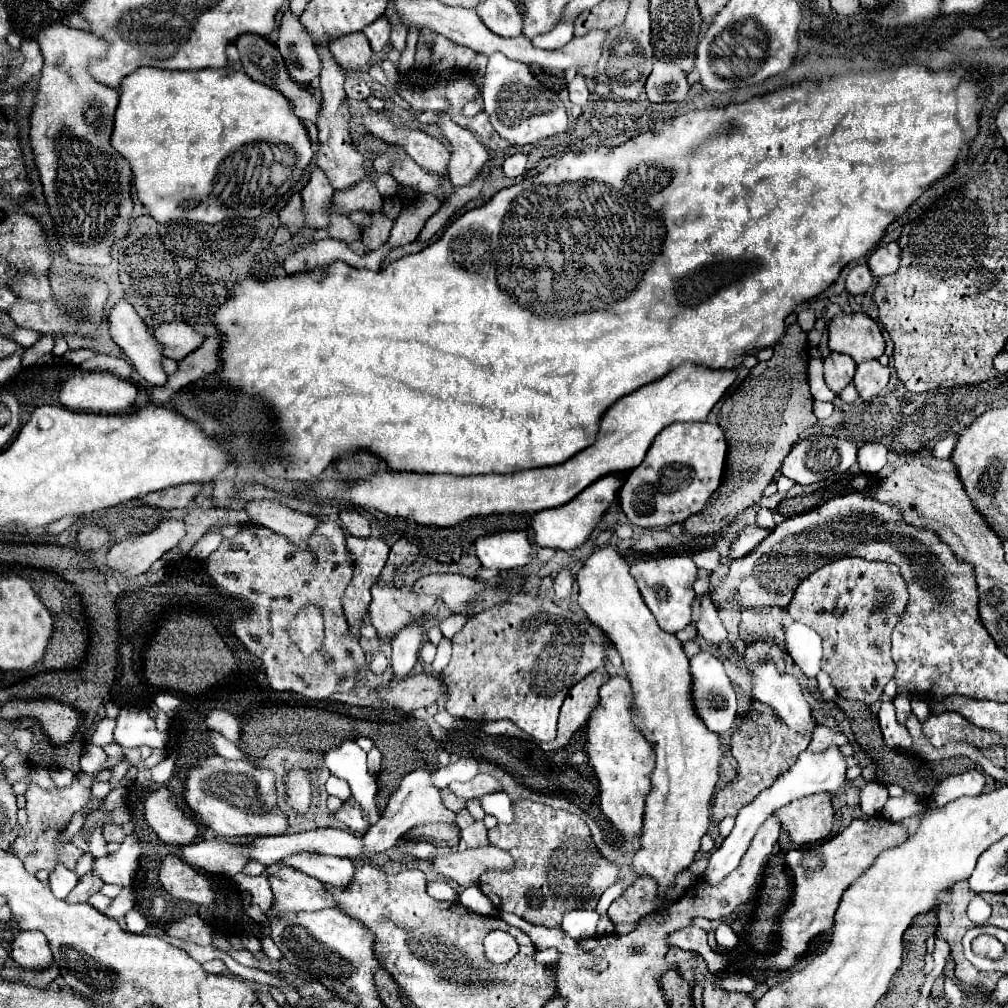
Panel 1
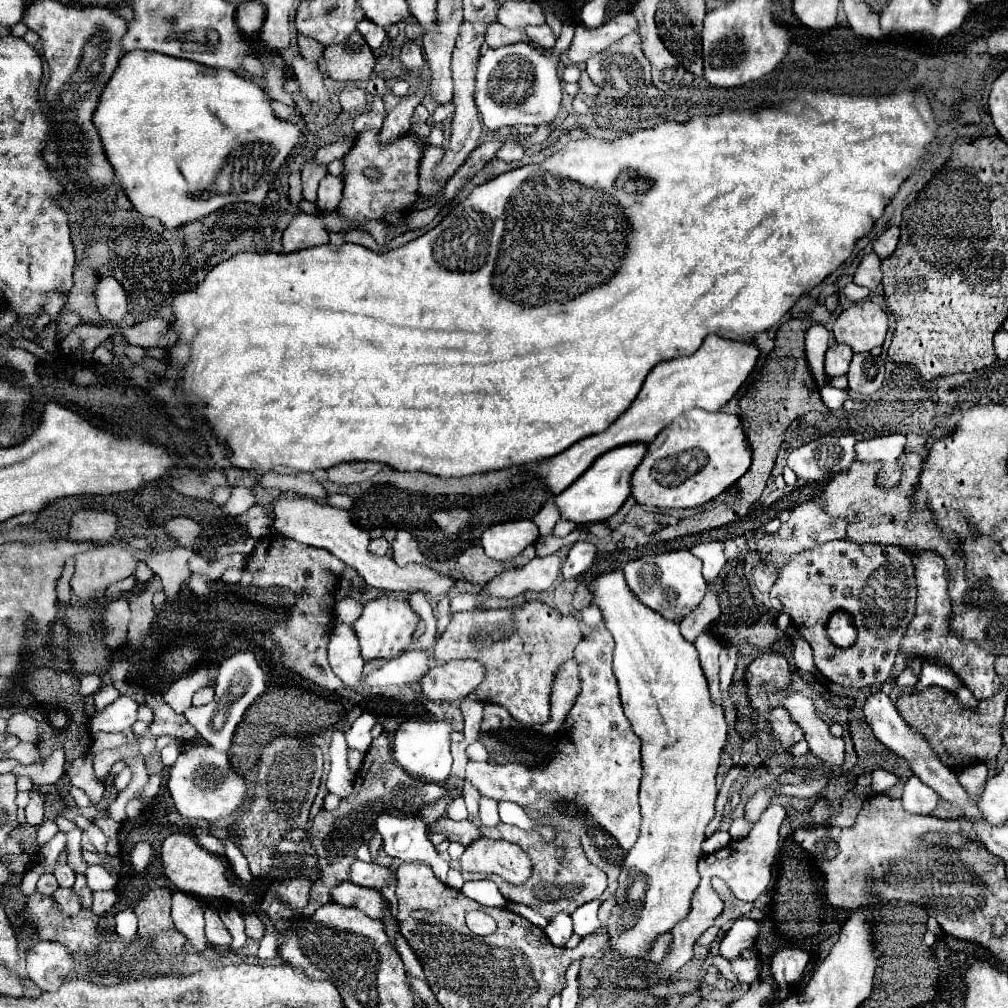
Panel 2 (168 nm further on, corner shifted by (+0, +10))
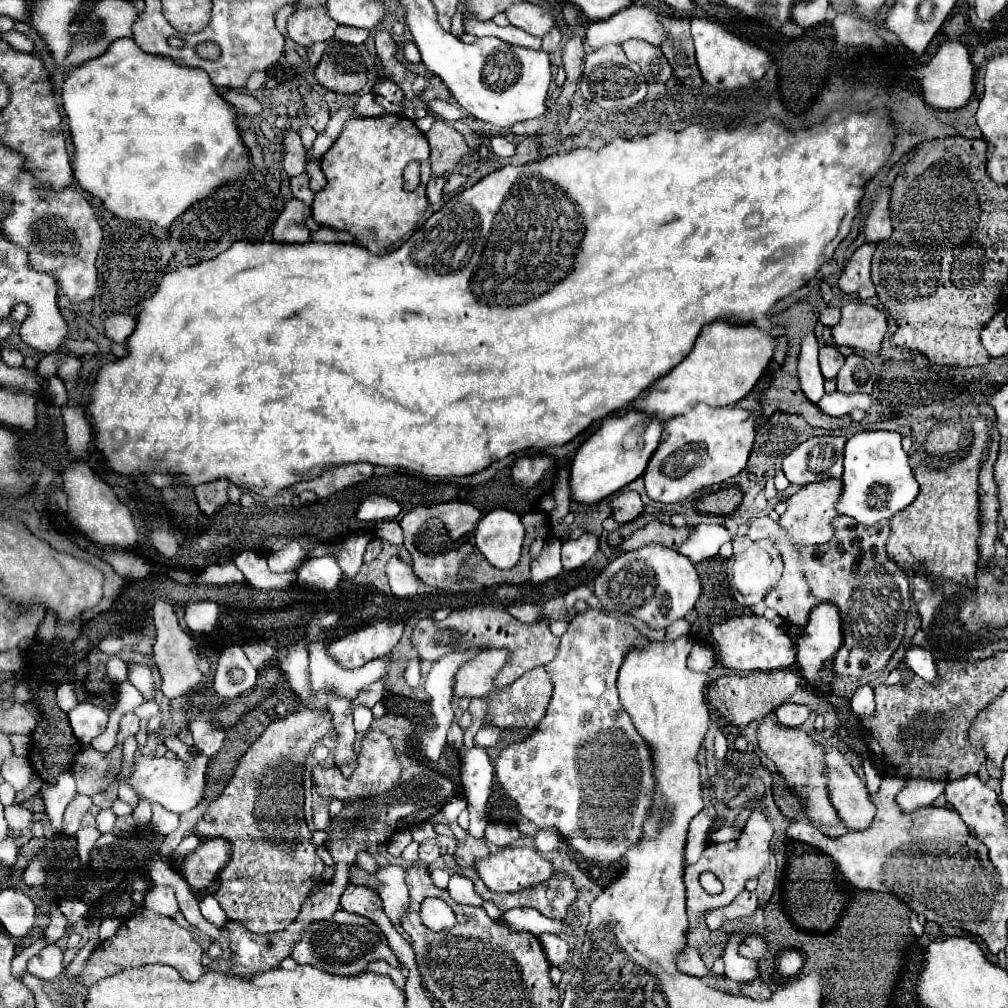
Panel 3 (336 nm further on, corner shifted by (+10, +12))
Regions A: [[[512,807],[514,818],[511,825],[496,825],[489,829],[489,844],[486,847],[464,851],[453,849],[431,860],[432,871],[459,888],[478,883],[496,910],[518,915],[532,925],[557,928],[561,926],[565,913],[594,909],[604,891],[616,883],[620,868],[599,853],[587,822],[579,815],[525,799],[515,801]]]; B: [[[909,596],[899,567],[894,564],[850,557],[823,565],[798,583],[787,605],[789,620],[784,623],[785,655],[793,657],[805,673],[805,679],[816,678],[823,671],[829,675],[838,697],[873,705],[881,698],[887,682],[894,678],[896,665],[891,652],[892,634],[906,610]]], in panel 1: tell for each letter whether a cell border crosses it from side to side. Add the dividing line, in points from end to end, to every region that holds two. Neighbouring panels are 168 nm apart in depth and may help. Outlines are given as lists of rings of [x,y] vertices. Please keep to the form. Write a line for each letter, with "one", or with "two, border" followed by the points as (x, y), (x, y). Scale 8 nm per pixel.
A: two, border (489, 844), (505, 850), (513, 859), (513, 865), (507, 871), (487, 870), (478, 882)
B: two, border (788, 620), (798, 621), (810, 626), (819, 635), (821, 639), (819, 667), (822, 670)

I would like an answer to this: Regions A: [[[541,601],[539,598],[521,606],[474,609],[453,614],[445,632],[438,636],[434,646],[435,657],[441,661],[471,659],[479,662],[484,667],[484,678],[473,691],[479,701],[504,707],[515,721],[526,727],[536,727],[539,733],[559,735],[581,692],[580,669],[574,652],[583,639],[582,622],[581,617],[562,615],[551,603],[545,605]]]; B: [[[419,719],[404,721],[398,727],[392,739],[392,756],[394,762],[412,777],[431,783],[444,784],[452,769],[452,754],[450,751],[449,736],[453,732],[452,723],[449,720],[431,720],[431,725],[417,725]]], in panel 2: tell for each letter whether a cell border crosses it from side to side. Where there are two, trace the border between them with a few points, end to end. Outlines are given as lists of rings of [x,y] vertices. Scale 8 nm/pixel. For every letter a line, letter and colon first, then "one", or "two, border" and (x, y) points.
A: two, border (574, 658), (567, 660), (554, 676), (549, 697), (550, 718), (535, 726)
B: one

